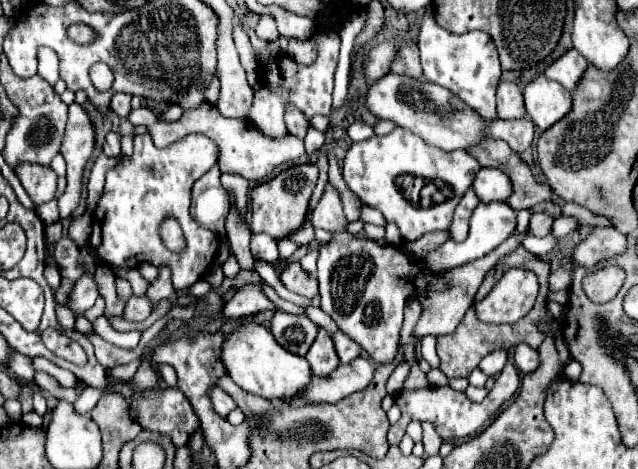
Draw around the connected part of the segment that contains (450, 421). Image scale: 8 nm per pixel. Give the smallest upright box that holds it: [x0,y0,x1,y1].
[389,361,519,445]

